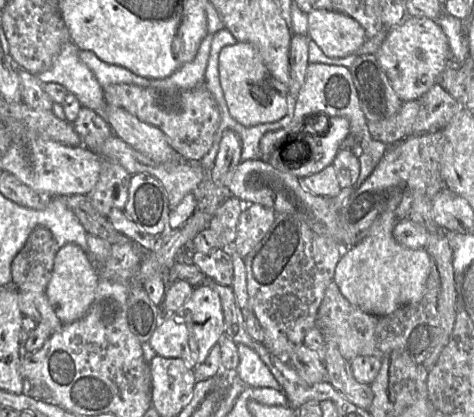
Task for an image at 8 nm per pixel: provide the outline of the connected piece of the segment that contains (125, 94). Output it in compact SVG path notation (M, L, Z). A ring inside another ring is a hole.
M112 84L102 90L107 105L122 108L141 122L161 130L171 147L183 159L200 163L211 148L220 124L220 112L204 84L192 90L166 90Z

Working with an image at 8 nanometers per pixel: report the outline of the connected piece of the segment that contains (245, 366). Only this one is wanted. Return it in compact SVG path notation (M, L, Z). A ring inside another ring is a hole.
M237 343L239 364L234 371L240 382L246 386L271 387L282 391L282 388L268 366L252 348Z

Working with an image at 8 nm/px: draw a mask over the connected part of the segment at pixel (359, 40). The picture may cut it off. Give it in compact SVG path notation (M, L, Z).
M323 9L308 14L308 36L331 58L353 54L367 40L365 30L354 18Z

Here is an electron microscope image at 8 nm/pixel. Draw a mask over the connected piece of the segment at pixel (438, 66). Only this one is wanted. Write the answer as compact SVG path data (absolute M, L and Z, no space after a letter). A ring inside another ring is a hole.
M410 17L387 29L387 36L375 54L397 94L404 101L418 100L434 84L450 63L448 38L436 20Z

